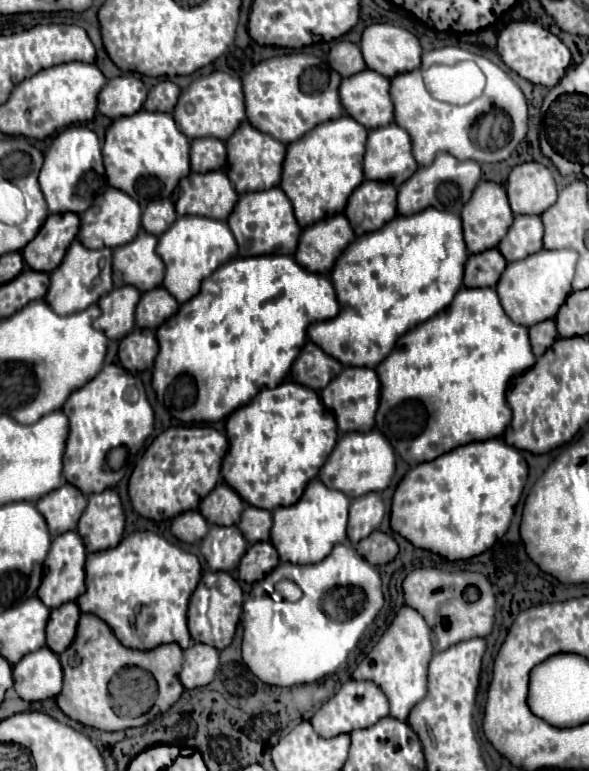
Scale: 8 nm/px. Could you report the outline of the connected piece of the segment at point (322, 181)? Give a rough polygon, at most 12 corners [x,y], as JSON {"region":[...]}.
{"region":[[344,115],[288,145],[280,189],[302,227],[364,181],[366,127]]}

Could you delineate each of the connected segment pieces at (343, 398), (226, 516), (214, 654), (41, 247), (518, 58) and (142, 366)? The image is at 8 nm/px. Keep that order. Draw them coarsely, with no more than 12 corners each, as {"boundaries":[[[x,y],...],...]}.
{"boundaries":[[[344,367],[320,391],[340,431],[372,431],[374,369]],[[220,483],[198,509],[212,525],[236,525],[244,501]],[[194,643],[184,651],[180,681],[208,685],[218,669],[218,649]],[[48,215],[22,249],[28,267],[54,271],[80,229],[78,215]],[[532,21],[498,37],[502,61],[534,85],[554,87],[568,47]],[[134,329],[120,341],[128,371],[154,365],[158,341],[150,329]]]}

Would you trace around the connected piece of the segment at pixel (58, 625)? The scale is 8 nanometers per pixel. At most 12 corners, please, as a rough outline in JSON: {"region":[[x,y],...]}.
{"region":[[76,603],[52,609],[48,647],[62,653],[76,635]]}

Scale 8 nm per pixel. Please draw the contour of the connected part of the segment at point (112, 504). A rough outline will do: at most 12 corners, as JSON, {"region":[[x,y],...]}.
{"region":[[116,491],[88,497],[78,533],[90,553],[116,547],[124,511]]}

